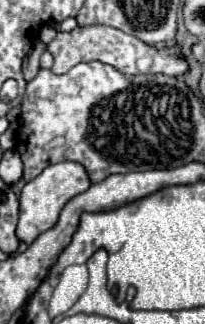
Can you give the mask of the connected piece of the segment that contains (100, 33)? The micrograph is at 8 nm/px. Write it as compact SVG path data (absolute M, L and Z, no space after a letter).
M77 26L71 32L57 32L55 38L49 42L47 50L53 54L55 64L53 72L55 74L65 74L69 68L73 68L79 62L89 62L89 60L99 60L105 64L115 66L123 74L167 74L167 76L183 76L187 70L187 62L181 58L179 48L155 48L139 38L125 34L117 28L111 26Z

